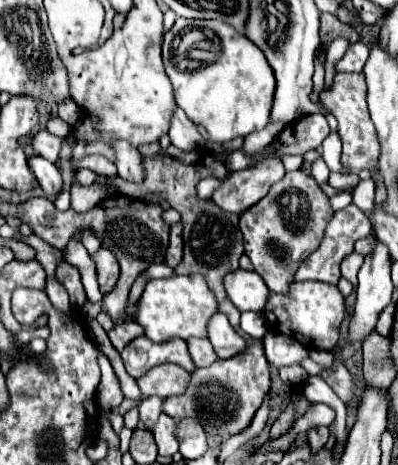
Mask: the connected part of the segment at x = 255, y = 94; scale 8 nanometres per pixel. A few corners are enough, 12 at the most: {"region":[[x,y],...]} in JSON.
{"region":[[204,20],[220,54],[180,72],[176,104],[230,142],[262,130],[274,100],[266,56],[226,22]]}

